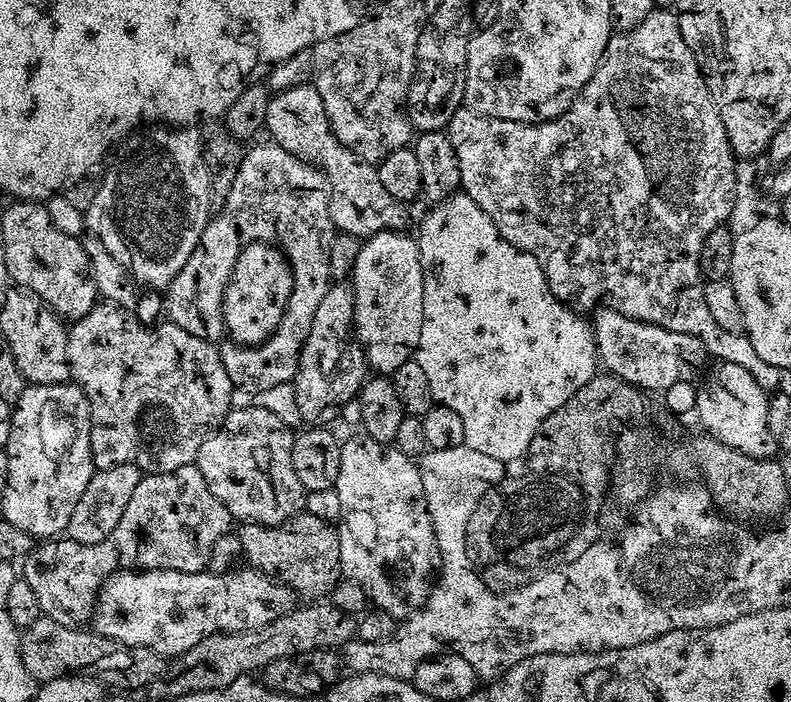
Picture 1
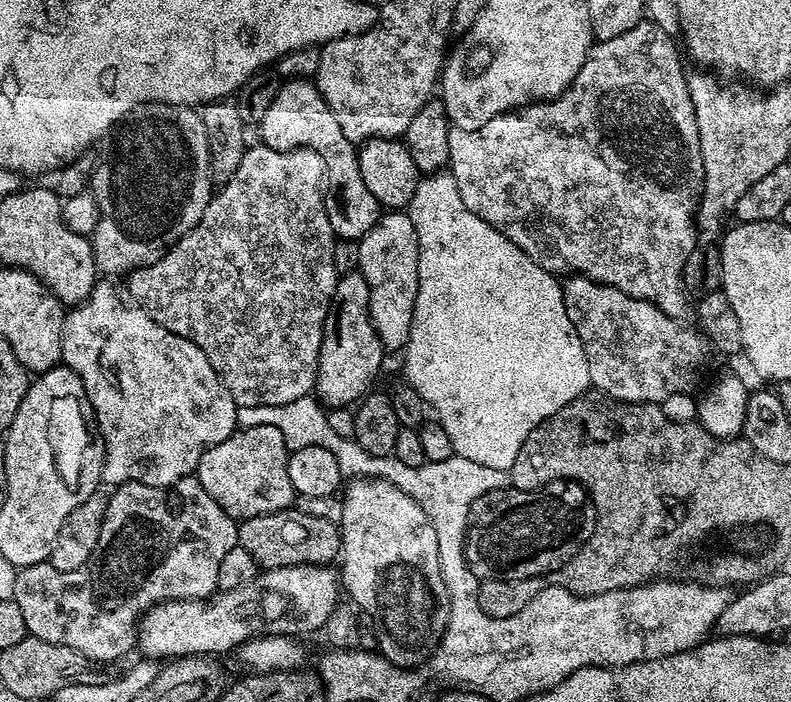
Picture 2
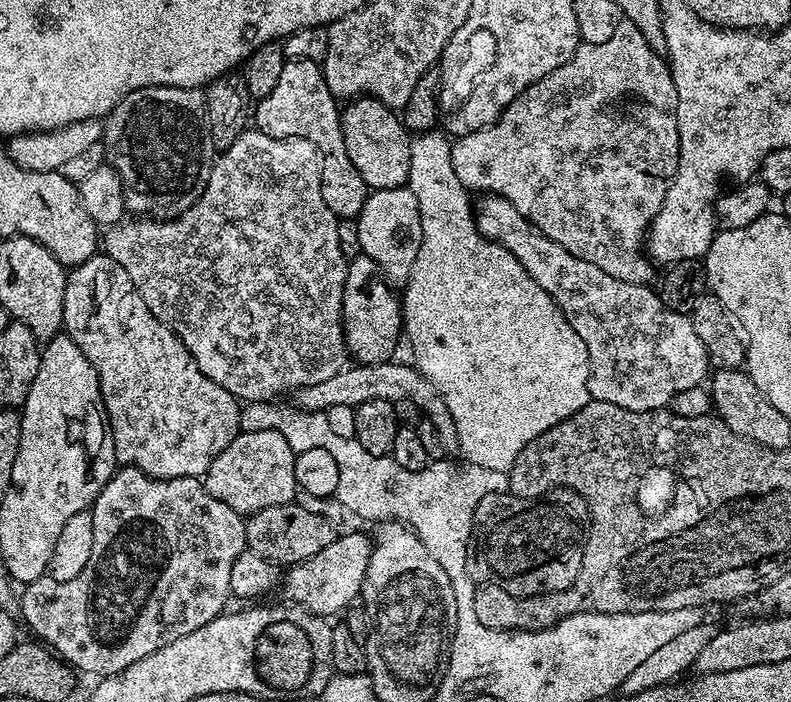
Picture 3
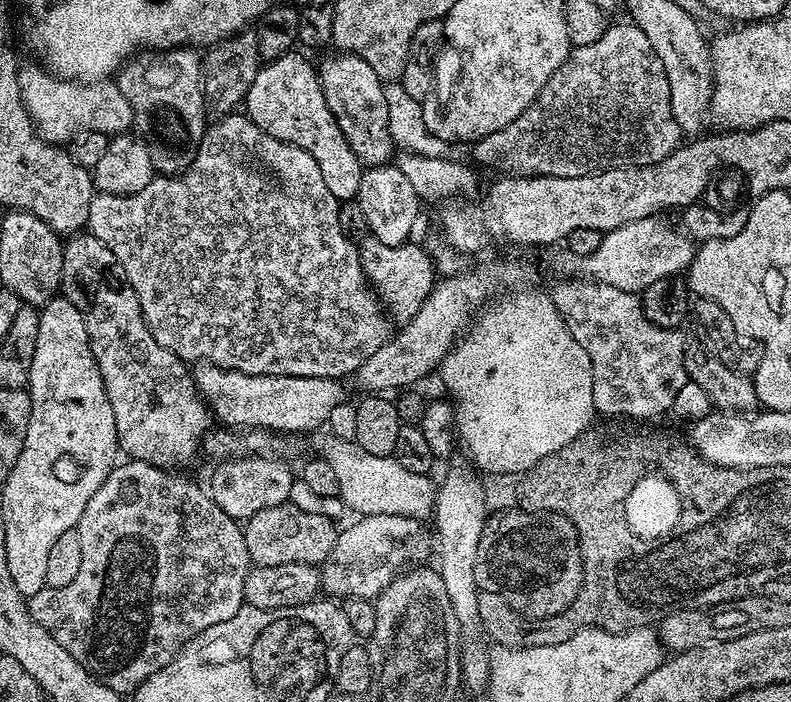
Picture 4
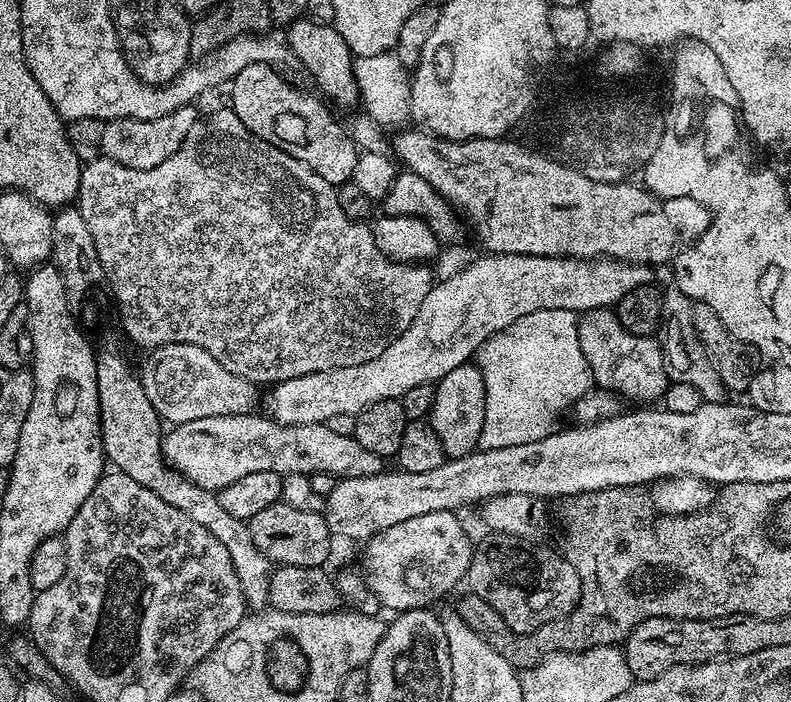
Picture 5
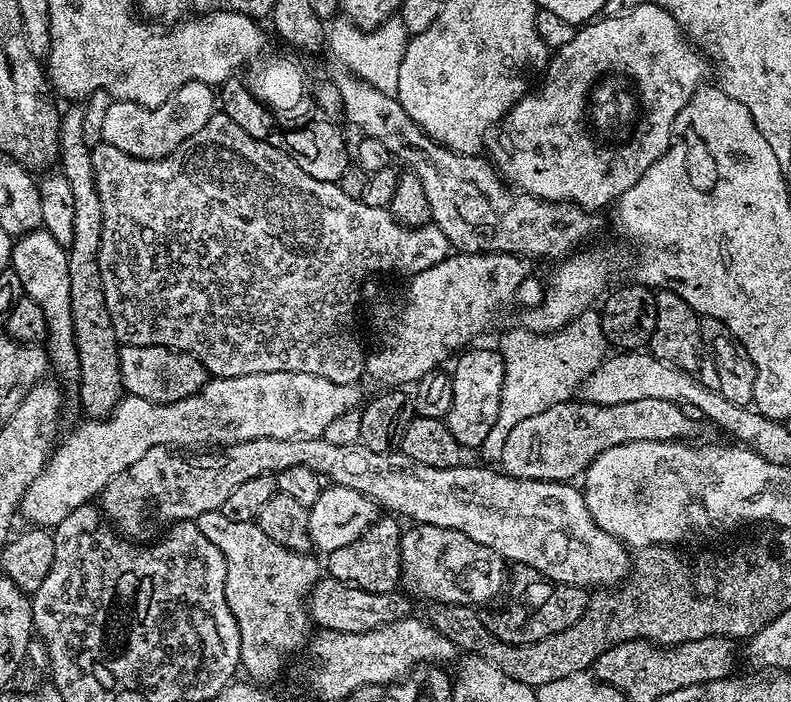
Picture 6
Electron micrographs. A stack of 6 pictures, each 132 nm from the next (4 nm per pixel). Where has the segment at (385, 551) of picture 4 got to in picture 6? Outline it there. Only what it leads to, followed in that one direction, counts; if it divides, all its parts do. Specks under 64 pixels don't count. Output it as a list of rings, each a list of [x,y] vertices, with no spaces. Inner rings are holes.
[[[412,524],[403,529],[400,538],[400,578],[402,588],[409,597],[417,596],[420,600],[428,600],[432,604],[467,604],[481,606],[488,604],[496,595],[506,588],[506,561],[494,550],[474,542],[474,538],[466,538],[458,530],[446,530],[442,526],[429,524]]]

